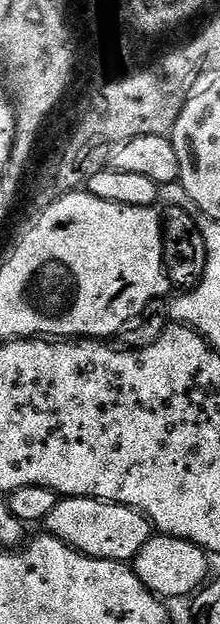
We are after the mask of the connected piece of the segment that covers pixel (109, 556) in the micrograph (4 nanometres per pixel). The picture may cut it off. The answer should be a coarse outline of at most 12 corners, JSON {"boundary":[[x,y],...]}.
{"boundary":[[60,497],[45,530],[91,558],[130,563],[153,536],[140,510]]}

